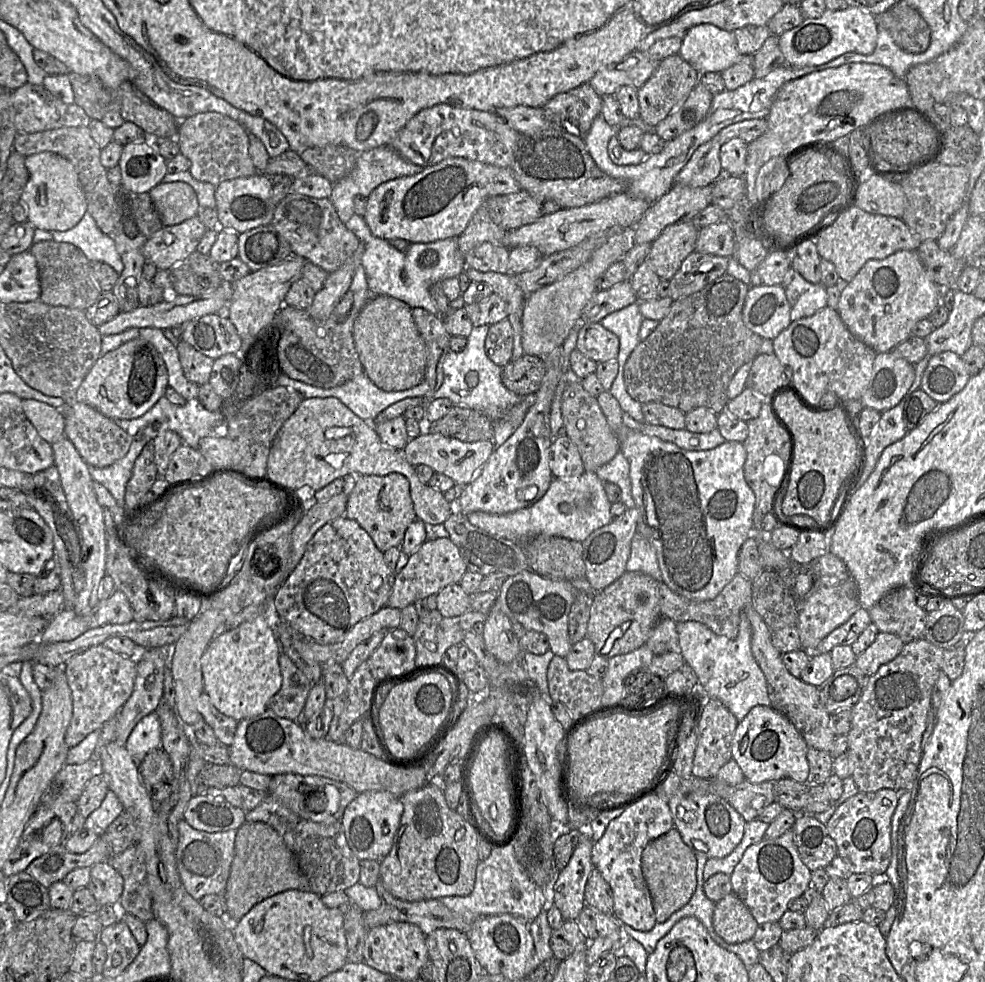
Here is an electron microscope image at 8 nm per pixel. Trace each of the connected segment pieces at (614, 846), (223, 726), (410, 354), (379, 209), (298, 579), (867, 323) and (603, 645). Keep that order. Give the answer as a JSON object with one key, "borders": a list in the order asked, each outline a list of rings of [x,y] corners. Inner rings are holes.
{"borders":[[[[652,794],[625,808],[620,816],[610,821],[603,836],[594,842],[591,860],[594,868],[601,873],[611,888],[614,916],[620,924],[630,926],[637,931],[648,932],[657,923],[651,895],[641,870],[641,857],[644,848],[650,841],[667,833],[673,827],[673,819],[667,801],[661,799],[657,794]]],[[[205,693],[198,698],[196,706],[205,723],[213,729],[219,743],[227,747],[231,746],[238,721],[219,712]]],[[[388,295],[372,297],[353,324],[353,338],[363,370],[380,389],[403,391],[425,379],[426,347],[412,317],[411,307]]],[[[449,157],[424,167],[417,174],[380,184],[366,198],[363,218],[372,235],[377,238],[387,241],[400,238],[409,243],[430,243],[458,237],[487,199],[520,190],[510,168]]],[[[340,516],[322,526],[309,541],[301,561],[275,594],[274,608],[281,620],[284,620],[294,629],[305,635],[307,639],[313,639],[320,644],[334,643],[340,640],[355,624],[375,614],[387,605],[393,589],[395,576],[395,571],[392,571],[387,566],[384,560],[384,553],[376,547],[370,535],[358,524],[357,521],[346,518],[345,516]]],[[[899,250],[884,259],[868,260],[855,277],[841,291],[837,311],[858,339],[878,352],[893,350],[899,343],[911,336],[912,327],[941,303],[941,289],[930,277],[914,250]]],[[[625,571],[611,585],[599,592],[594,592],[586,637],[593,642],[596,655],[610,659],[616,655],[631,652],[644,645],[653,627],[661,617],[658,581],[642,572]]]]}

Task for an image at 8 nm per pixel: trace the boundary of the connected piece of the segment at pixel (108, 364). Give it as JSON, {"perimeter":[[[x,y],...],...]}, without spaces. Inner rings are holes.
{"perimeter":[[[137,337],[101,355],[81,382],[74,400],[91,406],[110,419],[134,419],[151,409],[164,396],[167,387],[168,374],[161,355],[151,343]]]}

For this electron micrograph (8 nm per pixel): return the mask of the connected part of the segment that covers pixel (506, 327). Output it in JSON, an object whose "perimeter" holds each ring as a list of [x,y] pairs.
{"perimeter":[[[508,318],[490,325],[485,340],[485,351],[489,359],[500,367],[511,361],[513,328]]]}

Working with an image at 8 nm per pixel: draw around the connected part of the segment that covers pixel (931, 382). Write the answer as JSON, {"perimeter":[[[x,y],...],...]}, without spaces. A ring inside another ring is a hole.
{"perimeter":[[[944,351],[930,358],[920,389],[940,404],[961,391],[969,378],[961,357],[952,351]]]}

